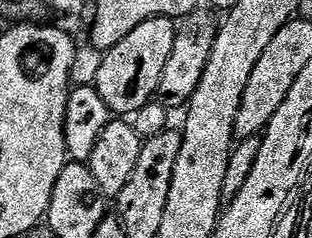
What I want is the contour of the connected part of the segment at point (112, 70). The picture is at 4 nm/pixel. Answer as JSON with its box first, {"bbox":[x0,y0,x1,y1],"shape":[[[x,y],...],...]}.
{"bbox":[95,18,178,117],"shape":[[[172,18],[145,20],[138,28],[132,29],[123,41],[104,52],[95,86],[99,97],[103,97],[114,116],[131,117],[156,96],[177,33],[178,24]]]}

